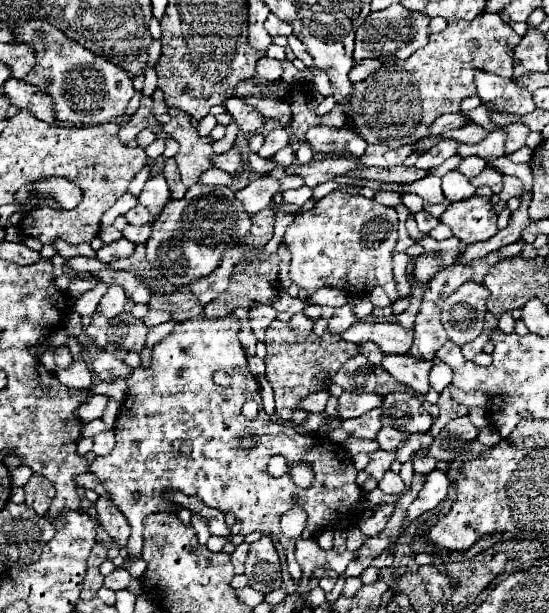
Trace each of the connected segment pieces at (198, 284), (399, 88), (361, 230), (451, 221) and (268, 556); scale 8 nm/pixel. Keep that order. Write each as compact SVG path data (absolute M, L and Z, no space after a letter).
M231 246L225 250L225 254L221 256L219 260L219 266L207 274L207 276L201 276L197 278L195 282L189 284L189 290L191 294L197 298L197 302L201 306L207 306L209 302L213 302L221 292L227 290L229 286L229 276L233 274L233 268L235 264L239 262L241 254L247 254L247 256L253 256L257 254L257 250L253 248L241 248L241 246Z
M483 12L471 22L451 22L443 32L433 34L429 44L421 50L417 50L409 60L399 62L387 62L379 70L375 70L371 76L367 76L363 82L353 86L353 100L351 100L351 124L361 138L365 138L367 144L385 144L389 148L399 148L413 144L425 136L429 136L429 128L435 122L437 116L447 112L459 112L461 100L475 96L475 72L493 72L497 76L503 76L509 80L513 76L513 58L511 50L521 42L521 36L513 32L511 26L503 24L497 14Z
M335 190L323 196L313 210L297 214L283 242L293 254L291 280L307 294L331 286L351 296L381 286L391 300L399 298L391 262L397 242L397 212L393 208L379 206L361 194Z
M479 196L451 202L441 214L441 222L447 224L453 236L465 244L487 240L497 232L497 214L493 212L493 204Z
M267 534L251 544L245 562L245 576L249 578L249 586L261 594L269 594L281 586L281 562Z

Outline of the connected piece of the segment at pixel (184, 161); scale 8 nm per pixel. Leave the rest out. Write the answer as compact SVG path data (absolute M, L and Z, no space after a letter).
M179 112L179 116L172 117L167 124L161 126L161 130L169 138L179 142L179 152L175 156L175 162L179 166L183 184L187 188L193 186L199 180L199 176L213 166L211 138L201 138L197 134L197 130L191 126L191 117L187 112Z

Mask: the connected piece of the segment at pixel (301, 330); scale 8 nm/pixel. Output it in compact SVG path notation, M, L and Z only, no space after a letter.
M295 314L291 320L289 320L289 326L293 326L293 332L295 334L301 334L301 336L309 336L313 332L313 322L303 314Z

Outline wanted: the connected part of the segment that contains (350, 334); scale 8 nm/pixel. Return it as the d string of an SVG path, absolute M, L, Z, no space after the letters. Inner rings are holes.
M355 322L349 330L341 334L341 338L355 344L363 344L371 340L385 354L407 354L413 346L415 334L413 330L407 330L397 322L377 322L377 324Z

